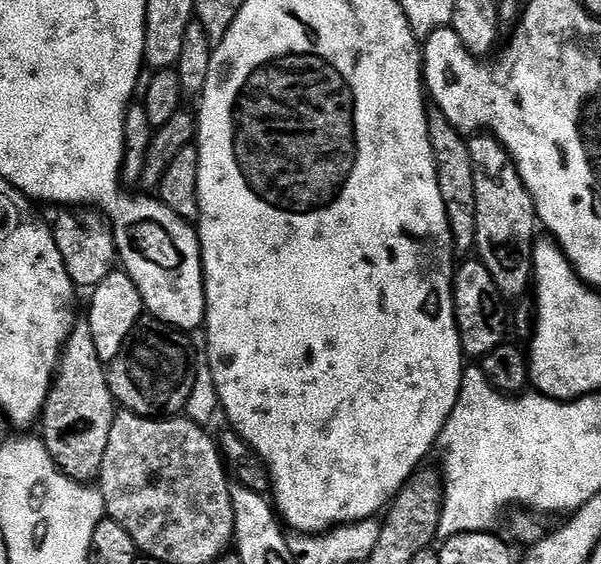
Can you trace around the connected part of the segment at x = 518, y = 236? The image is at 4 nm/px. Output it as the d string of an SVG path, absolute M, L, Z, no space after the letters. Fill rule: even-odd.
M478 133L469 140L472 181L476 181L477 258L492 273L496 289L507 300L529 292L534 273L534 227L539 226L534 199L528 193L506 146L495 135Z

